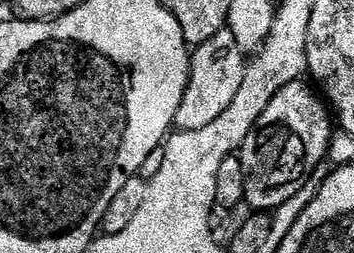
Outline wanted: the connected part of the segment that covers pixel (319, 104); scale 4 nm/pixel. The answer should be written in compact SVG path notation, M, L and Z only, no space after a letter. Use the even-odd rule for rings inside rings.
M307 80L286 83L278 91L278 95L270 99L270 107L266 107L266 111L258 115L254 127L250 127L250 135L246 135L238 150L244 176L243 204L249 205L249 210L252 211L275 211L282 203L286 203L286 199L294 196L304 182L315 174L312 172L327 155L328 148L332 145L332 125L334 129L334 117L325 98Z

